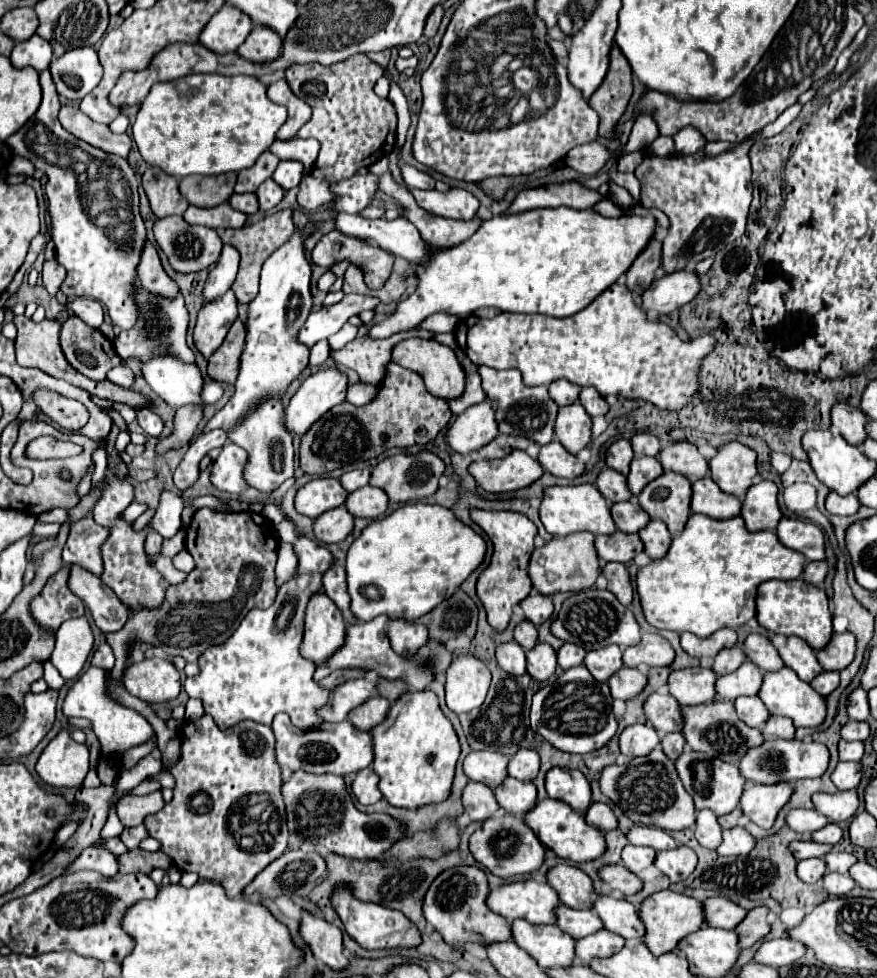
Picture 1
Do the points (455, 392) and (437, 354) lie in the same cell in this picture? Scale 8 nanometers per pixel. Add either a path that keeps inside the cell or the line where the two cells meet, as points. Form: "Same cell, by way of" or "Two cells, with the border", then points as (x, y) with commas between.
Same cell, by way of (453, 383)

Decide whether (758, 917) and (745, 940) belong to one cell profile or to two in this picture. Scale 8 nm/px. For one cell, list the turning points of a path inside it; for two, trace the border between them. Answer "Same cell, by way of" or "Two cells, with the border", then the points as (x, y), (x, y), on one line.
Same cell, by way of (748, 940)

